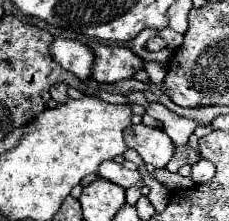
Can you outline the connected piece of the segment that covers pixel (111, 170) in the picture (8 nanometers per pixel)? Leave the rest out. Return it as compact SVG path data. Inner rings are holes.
M114 160L102 162L98 174L100 174L102 178L106 178L106 180L118 184L118 186L122 186L122 188L128 188L128 186L134 186L134 184L142 186L142 178L140 178L138 172L132 172L132 170L124 168L122 164L114 162Z

